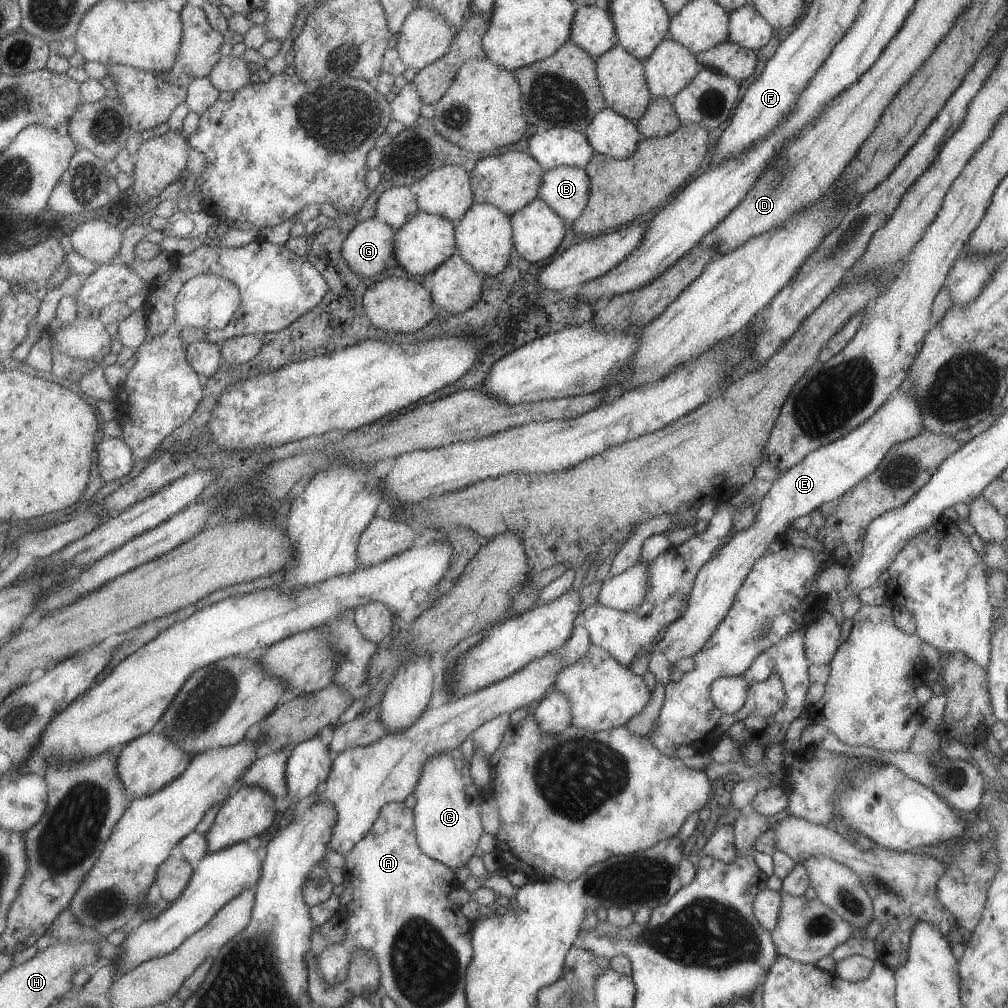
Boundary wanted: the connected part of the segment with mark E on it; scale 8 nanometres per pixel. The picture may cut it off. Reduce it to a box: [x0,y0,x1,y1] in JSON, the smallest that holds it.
[656,386,923,664]

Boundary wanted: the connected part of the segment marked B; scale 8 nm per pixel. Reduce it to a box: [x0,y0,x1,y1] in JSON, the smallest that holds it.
[539,166,591,224]

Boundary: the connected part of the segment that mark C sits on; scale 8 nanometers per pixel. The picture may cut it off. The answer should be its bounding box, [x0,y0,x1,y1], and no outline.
[414,748,488,870]

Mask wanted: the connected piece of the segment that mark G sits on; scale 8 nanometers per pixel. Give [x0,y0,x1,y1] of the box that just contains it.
[343,216,396,276]

